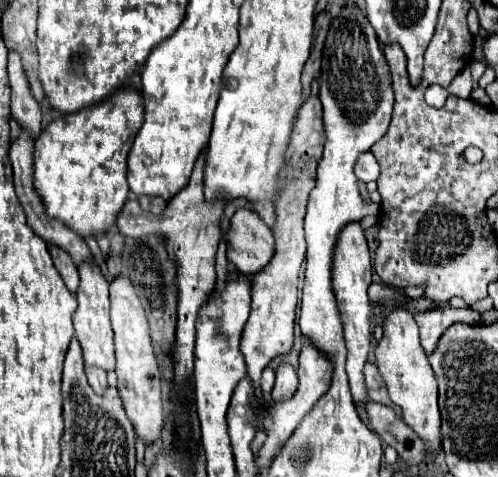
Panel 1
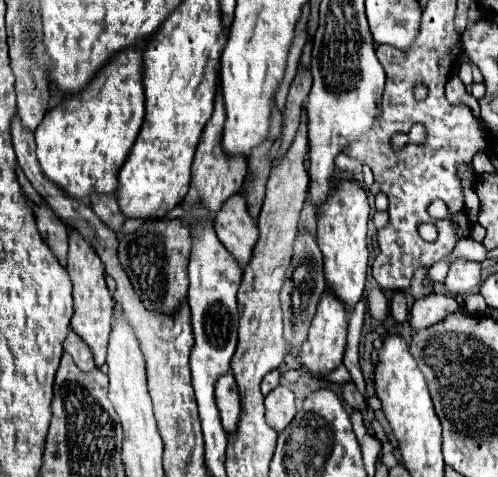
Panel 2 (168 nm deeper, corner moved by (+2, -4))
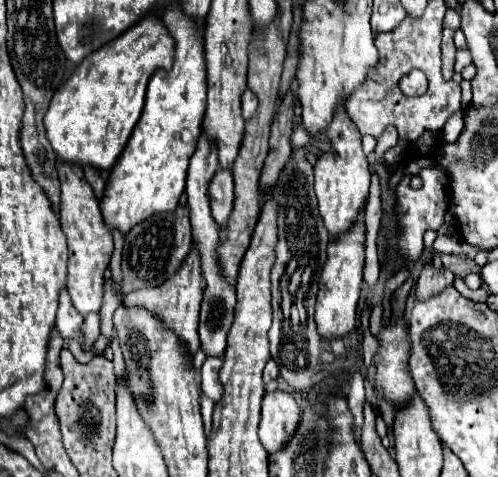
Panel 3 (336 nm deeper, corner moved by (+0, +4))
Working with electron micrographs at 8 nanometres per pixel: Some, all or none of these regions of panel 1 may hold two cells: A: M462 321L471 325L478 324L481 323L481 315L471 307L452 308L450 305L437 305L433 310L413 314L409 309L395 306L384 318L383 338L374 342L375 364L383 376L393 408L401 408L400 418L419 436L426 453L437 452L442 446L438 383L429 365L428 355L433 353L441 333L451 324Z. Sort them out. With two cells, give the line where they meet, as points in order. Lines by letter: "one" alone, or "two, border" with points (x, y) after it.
A: two, border (414, 314), (413, 319), (418, 330), (419, 343), (427, 355)

